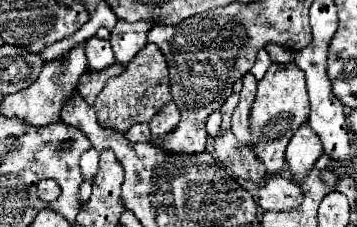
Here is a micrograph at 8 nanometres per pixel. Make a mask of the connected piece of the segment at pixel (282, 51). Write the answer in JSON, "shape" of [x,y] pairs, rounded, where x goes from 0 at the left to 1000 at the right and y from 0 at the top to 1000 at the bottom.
{"shape":[[[754,189],[754,198],[742,198],[742,225],[754,233],[754,260],[759,260],[765,278],[810,278],[810,269],[821,269],[821,225],[810,225],[810,216],[793,207],[793,198]]]}

